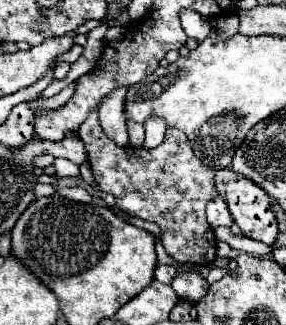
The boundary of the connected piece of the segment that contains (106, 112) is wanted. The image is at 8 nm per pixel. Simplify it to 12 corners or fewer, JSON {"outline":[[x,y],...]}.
{"outline":[[116,88],[98,106],[102,130],[118,146],[128,146],[124,96]]}

